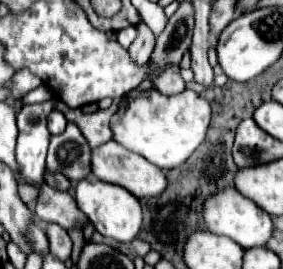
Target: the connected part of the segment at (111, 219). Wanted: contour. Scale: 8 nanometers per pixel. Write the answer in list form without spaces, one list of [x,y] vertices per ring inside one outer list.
[[[80,180],[76,184],[76,204],[82,212],[86,212],[88,220],[94,224],[94,228],[102,236],[110,236],[118,242],[130,242],[136,238],[140,226],[142,226],[142,208],[138,198],[134,198],[128,190],[122,186],[114,186],[100,180]]]

